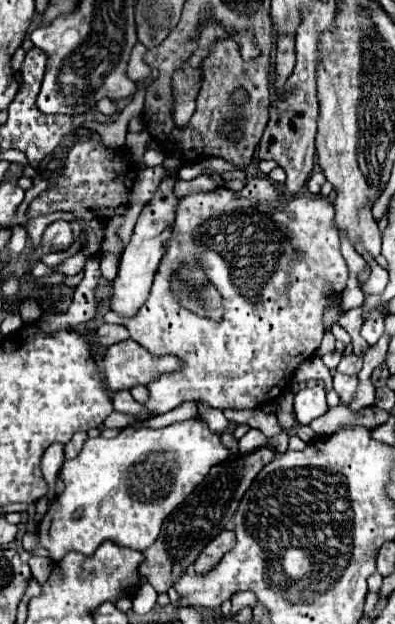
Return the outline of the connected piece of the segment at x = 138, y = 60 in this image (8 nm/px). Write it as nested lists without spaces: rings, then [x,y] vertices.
[[[140,42],[132,48],[132,56],[130,56],[130,62],[128,62],[128,78],[132,82],[140,82],[140,80],[148,80],[150,78],[152,68],[144,62],[146,50],[148,48],[144,44],[140,44]]]

